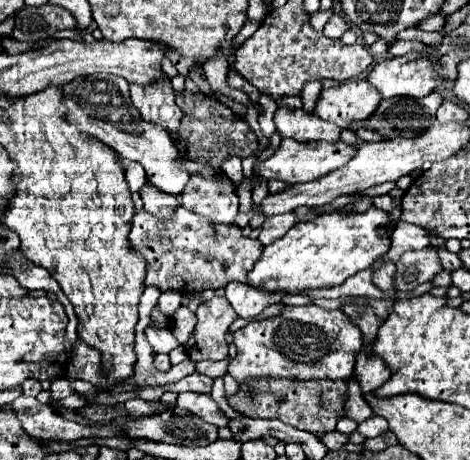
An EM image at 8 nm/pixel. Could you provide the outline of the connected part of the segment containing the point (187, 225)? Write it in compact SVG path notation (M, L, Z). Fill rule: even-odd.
M183 206L177 208L171 220L157 220L141 210L133 216L129 242L147 262L145 286L157 286L161 292L177 290L181 294L203 292L207 288L225 288L227 282L247 282L247 272L259 260L263 244L241 234L237 226L211 224Z

